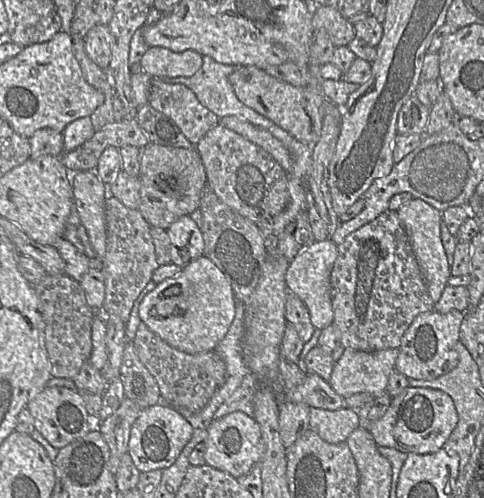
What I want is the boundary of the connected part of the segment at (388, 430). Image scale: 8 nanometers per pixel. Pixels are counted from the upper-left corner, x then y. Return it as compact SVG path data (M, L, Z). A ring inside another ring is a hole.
M407 387L392 402L385 414L371 427L370 432L379 447L394 448L401 452L429 454L438 451L458 423L458 414L452 398L445 392L432 388Z

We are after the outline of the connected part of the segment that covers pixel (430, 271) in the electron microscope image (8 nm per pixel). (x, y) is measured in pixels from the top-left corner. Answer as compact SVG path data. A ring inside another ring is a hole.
M414 198L402 205L397 210L397 214L406 231L410 246L423 275L428 292L436 304L440 300L451 276L450 265L443 247L440 233L442 212L424 200Z

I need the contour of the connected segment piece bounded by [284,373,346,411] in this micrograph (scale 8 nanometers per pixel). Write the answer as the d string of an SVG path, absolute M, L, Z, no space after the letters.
M307 373L303 384L286 389L284 400L294 403L304 403L310 408L338 410L344 407L346 398L337 394L328 381L315 373Z

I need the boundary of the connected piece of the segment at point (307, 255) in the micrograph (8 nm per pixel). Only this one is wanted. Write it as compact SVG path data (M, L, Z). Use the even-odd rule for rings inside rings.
M328 238L301 250L290 262L285 275L288 291L296 294L309 310L311 322L322 330L334 322L331 300L330 276L338 256L338 245Z

